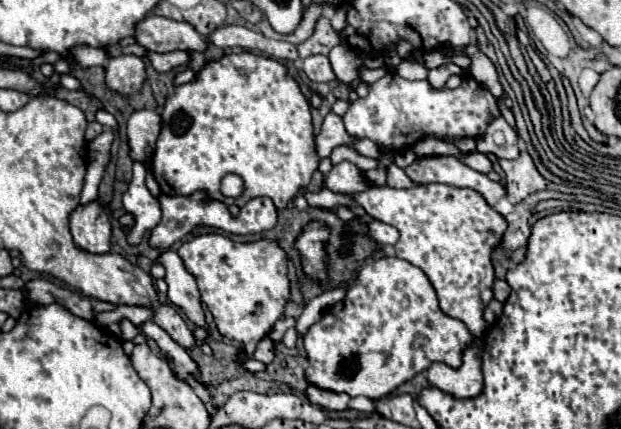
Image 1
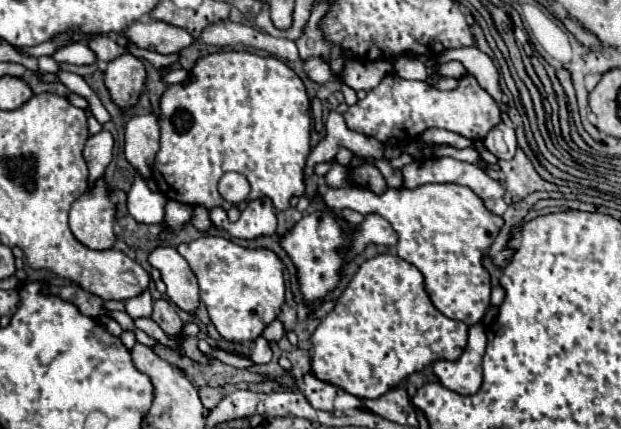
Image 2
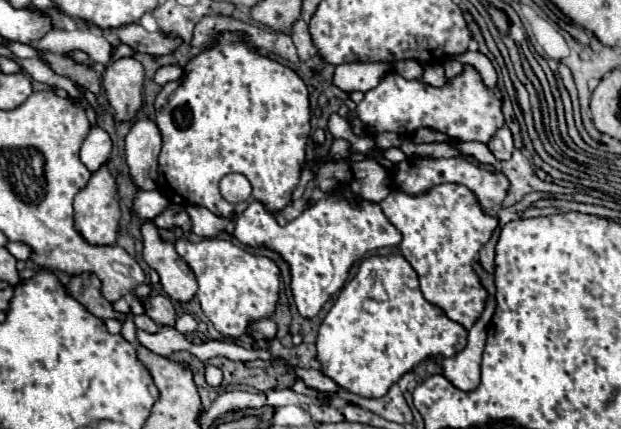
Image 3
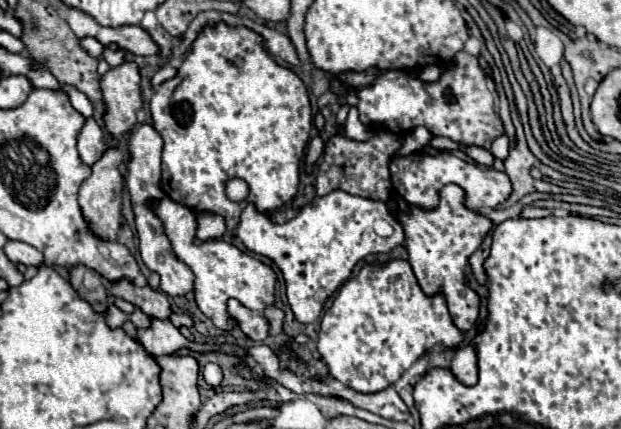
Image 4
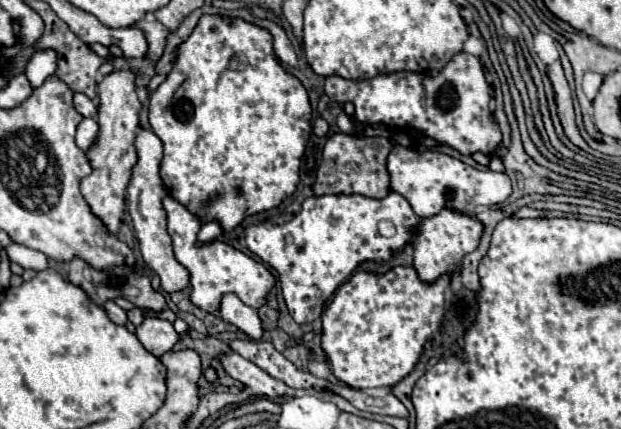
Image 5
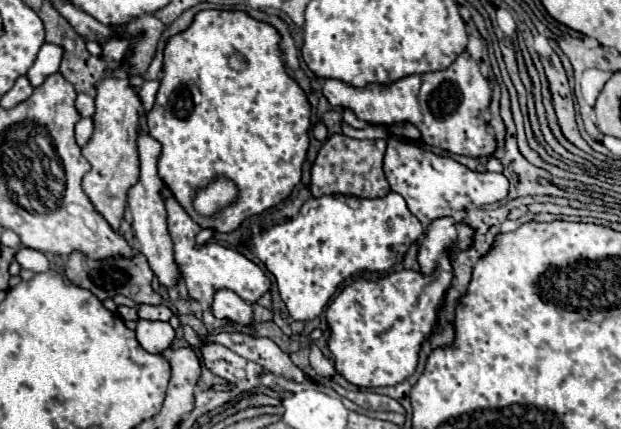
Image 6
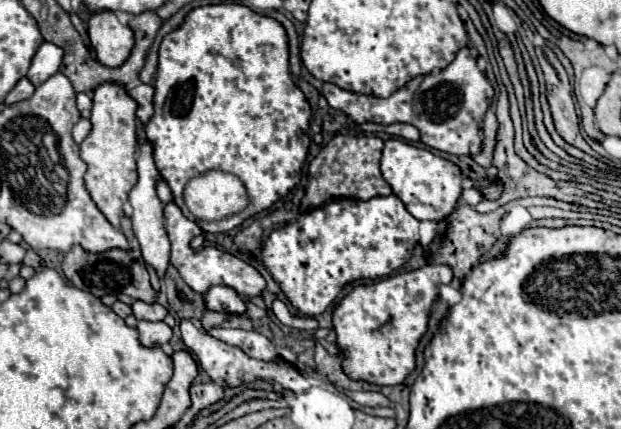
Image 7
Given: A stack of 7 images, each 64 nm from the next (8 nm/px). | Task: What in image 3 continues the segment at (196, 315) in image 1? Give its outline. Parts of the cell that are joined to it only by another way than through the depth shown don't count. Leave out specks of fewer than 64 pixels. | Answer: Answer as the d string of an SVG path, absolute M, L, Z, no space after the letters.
M152 222L142 226L144 236L144 260L150 268L160 274L166 296L176 302L190 302L198 290L196 276L186 264L186 260L174 250L170 242L164 242L158 234L158 228Z

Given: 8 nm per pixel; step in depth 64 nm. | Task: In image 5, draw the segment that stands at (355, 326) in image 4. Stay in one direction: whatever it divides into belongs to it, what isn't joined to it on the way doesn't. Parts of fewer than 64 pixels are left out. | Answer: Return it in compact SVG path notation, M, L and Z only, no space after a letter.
M394 266L384 274L356 272L348 282L344 282L334 294L330 306L322 314L322 338L320 346L328 358L332 374L358 390L394 386L416 366L424 344L440 332L446 304L446 288L450 286L448 276L440 276L436 282L426 284L414 274L412 266Z

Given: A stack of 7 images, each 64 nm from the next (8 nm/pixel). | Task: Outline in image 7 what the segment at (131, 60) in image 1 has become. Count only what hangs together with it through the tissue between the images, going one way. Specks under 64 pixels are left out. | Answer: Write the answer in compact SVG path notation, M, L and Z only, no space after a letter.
M104 82L94 90L94 106L92 106L92 132L80 144L82 160L88 164L84 184L88 194L92 196L98 210L108 218L114 228L120 228L120 218L124 216L124 202L128 200L128 192L134 188L136 174L136 100L130 98L126 88L118 82Z

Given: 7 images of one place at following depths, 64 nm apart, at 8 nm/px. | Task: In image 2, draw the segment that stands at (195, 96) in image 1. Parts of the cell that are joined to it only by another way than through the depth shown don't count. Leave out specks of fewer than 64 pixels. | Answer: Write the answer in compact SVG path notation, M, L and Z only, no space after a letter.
M234 50L200 58L190 74L188 82L168 86L162 94L162 136L152 172L158 192L184 204L198 204L208 210L222 206L228 210L228 202L218 194L218 180L234 170L250 182L250 198L268 196L278 210L286 210L292 196L304 194L304 166L310 156L310 100L302 80L276 58Z

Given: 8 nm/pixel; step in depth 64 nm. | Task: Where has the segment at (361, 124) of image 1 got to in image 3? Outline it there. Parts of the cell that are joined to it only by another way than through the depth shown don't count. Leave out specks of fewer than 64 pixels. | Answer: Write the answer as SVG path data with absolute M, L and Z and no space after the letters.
M464 65L464 72L450 80L450 84L444 88L434 88L424 82L408 82L392 70L376 88L364 94L364 100L356 106L356 110L348 112L348 120L360 120L374 136L382 132L410 136L418 128L432 128L446 132L448 136L458 140L488 142L492 134L504 126L504 116L500 108L502 102L482 84L478 72L472 66Z

